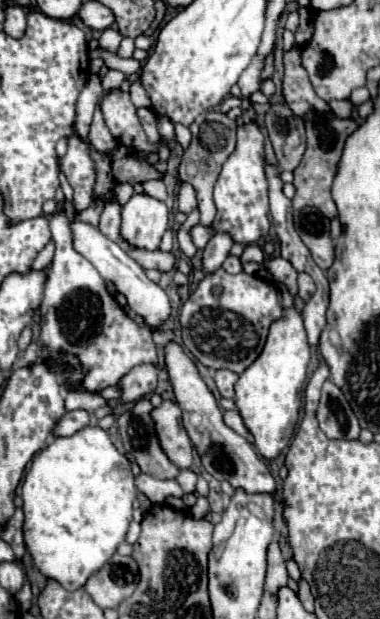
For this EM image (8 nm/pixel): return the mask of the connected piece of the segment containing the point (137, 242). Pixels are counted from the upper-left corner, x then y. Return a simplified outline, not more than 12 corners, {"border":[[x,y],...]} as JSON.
{"border":[[134,194],[122,210],[122,240],[158,250],[168,208]]}

